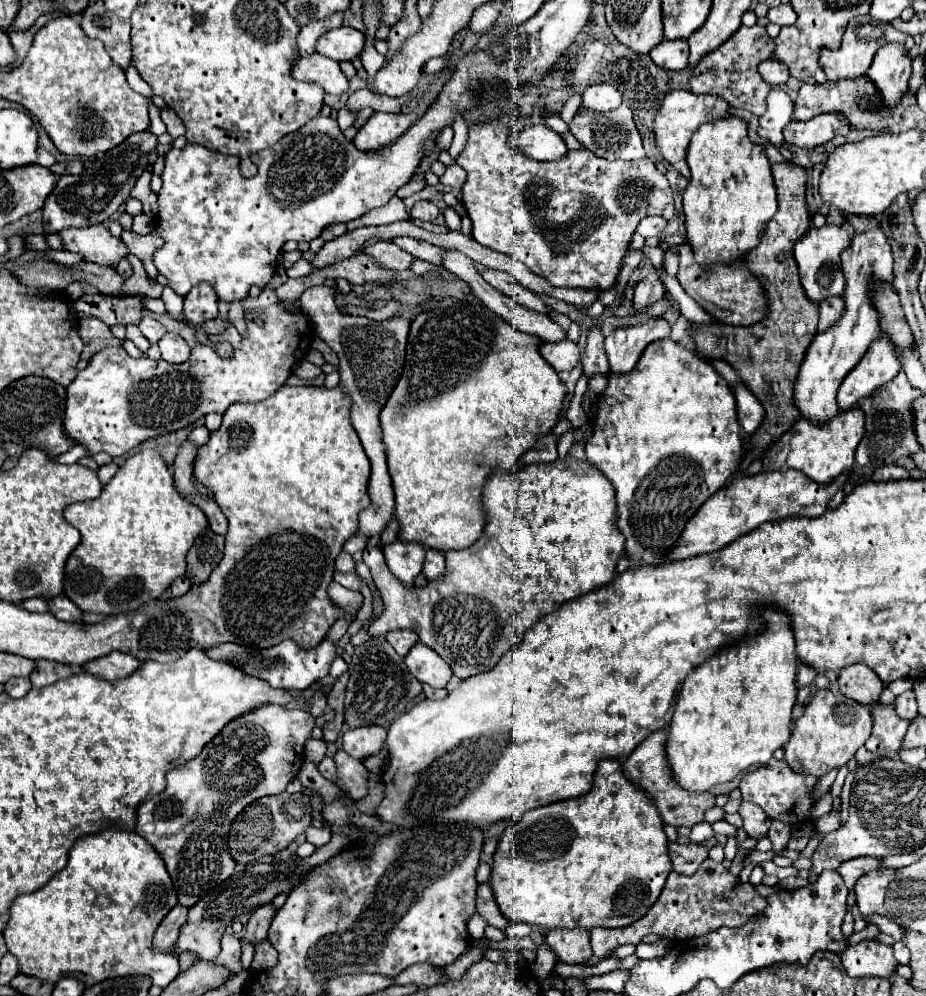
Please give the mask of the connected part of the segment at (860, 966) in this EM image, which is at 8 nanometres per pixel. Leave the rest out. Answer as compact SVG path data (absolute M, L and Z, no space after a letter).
M864 940L854 946L846 946L840 954L842 966L850 976L884 976L888 978L898 966L892 948L878 940Z

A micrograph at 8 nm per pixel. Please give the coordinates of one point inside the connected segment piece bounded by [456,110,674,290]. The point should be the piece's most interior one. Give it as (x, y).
(571, 220)

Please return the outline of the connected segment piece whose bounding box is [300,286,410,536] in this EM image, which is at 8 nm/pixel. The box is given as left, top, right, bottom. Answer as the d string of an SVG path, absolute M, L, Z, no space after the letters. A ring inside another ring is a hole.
M326 286L306 288L304 294L300 296L300 306L302 306L302 312L310 318L316 336L320 336L338 354L340 388L352 400L352 414L350 414L352 426L358 432L364 452L372 464L372 472L368 480L368 494L372 504L360 514L360 532L366 536L380 534L394 514L394 490L392 490L392 480L386 466L386 446L382 442L382 428L380 428L378 416L402 374L410 322L400 318L374 322L368 318L346 316L334 304L332 288L326 288Z

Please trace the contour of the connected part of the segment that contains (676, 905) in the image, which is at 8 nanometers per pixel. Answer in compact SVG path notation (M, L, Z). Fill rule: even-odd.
M706 858L694 876L682 876L672 870L658 902L654 902L642 920L630 924L630 928L618 928L618 932L594 928L594 932L590 932L592 952L596 958L604 958L622 944L640 944L648 934L688 940L714 932L722 926L742 926L746 920L750 920L750 916L754 916L754 912L762 910L762 904L766 904L766 898L756 894L750 884L738 882L736 876L732 876L722 864Z

